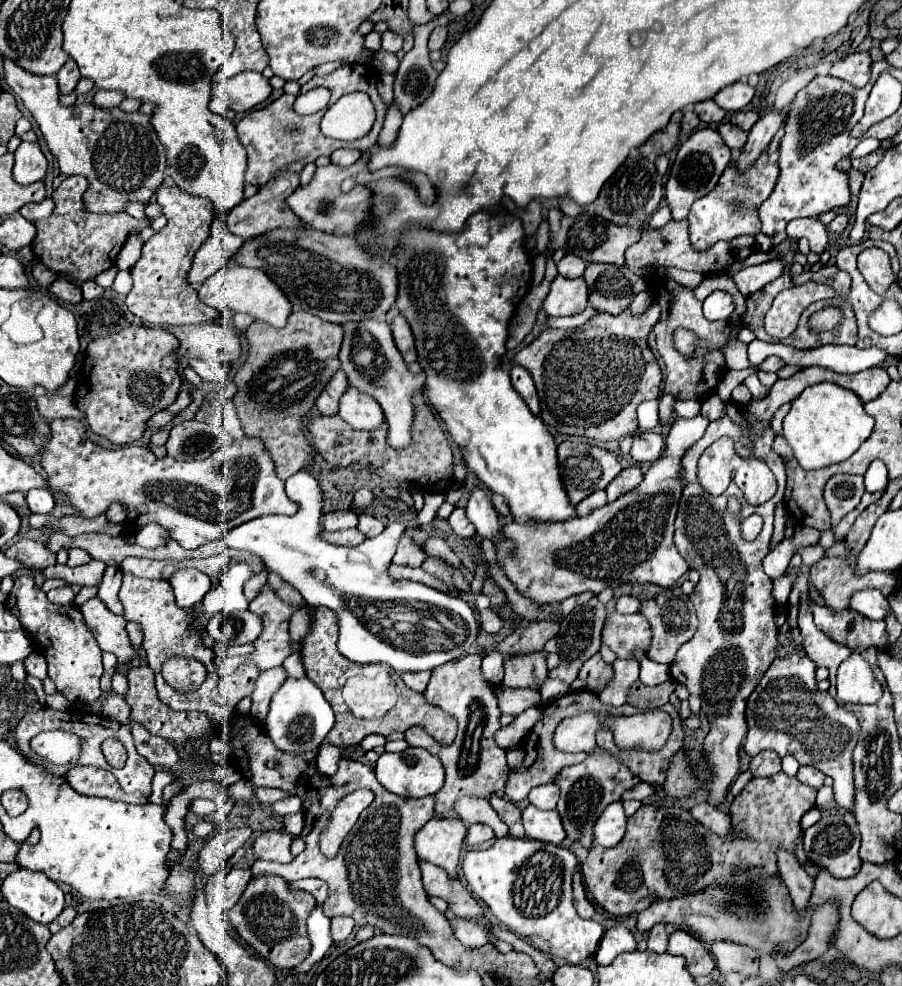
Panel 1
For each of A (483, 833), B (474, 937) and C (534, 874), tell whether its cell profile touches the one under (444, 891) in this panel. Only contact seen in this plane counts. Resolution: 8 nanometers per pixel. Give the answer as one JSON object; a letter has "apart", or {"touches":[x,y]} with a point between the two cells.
{"A":"apart","B":{"touches":[464,917]},"C":{"touches":[470,891]}}

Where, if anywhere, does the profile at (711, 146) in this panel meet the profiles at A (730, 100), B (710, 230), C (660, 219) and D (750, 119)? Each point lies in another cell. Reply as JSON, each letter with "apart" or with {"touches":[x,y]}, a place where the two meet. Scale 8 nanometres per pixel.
{"A":"apart","B":{"touches":[710,191]},"C":{"touches":[670,211]},"D":"apart"}

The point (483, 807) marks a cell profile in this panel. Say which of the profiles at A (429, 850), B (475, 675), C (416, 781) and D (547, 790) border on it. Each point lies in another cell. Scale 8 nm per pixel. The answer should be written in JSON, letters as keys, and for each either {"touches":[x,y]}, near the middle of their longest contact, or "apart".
{"A":{"touches":[463,820]},"B":{"touches":[468,795]},"C":"apart","D":"apart"}

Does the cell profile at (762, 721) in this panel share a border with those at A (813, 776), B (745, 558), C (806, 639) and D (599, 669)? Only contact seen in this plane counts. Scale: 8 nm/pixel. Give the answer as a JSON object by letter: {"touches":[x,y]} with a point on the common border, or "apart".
{"A":{"touches":[815,767]},"B":{"touches":[749,698]},"C":{"touches":[812,660]},"D":"apart"}

